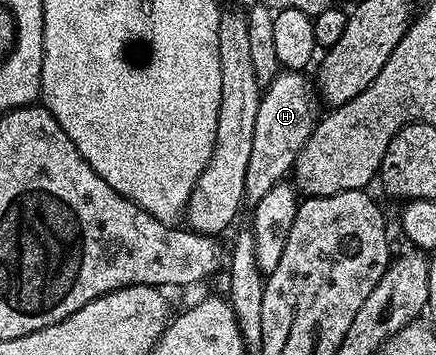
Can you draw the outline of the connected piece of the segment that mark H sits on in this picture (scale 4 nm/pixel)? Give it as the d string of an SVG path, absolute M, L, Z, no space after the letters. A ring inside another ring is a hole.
M281 70L263 88L260 104L258 105L258 121L254 121L254 146L250 148L250 165L246 165L246 189L244 190L245 204L254 205L274 189L276 183L285 178L284 175L296 166L296 158L302 153L310 133L316 128L318 114L316 115L316 103L318 104L318 91L311 78L307 74L298 71Z

